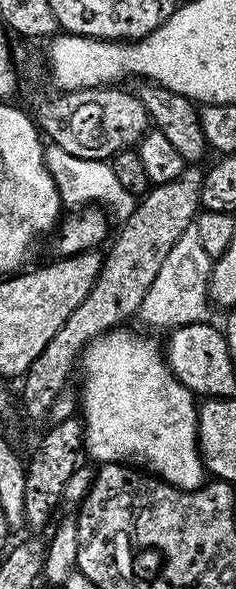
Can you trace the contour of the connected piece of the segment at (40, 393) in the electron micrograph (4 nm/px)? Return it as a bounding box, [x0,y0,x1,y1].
[22,167,205,421]

